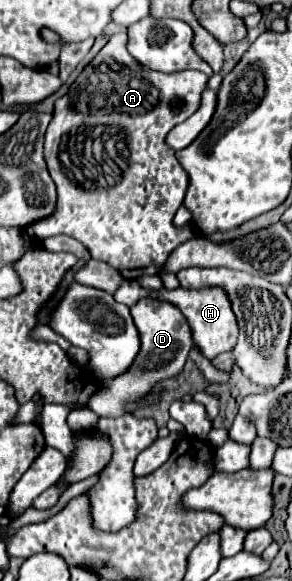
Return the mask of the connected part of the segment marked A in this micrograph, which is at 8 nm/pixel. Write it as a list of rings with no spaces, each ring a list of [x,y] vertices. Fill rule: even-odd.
[[[125,32],[113,34],[109,38],[109,42],[101,48],[101,52],[85,66],[85,70],[79,76],[97,78],[95,94],[99,96],[99,106],[93,110],[95,114],[91,114],[91,112],[89,112],[89,116],[81,114],[81,110],[83,110],[81,104],[85,106],[85,96],[91,94],[87,84],[77,86],[77,111],[73,108],[71,94],[65,94],[63,98],[59,98],[55,102],[53,119],[44,138],[44,159],[49,166],[51,178],[55,180],[57,202],[51,216],[31,224],[27,234],[37,240],[45,240],[45,238],[57,234],[73,236],[87,246],[93,260],[101,260],[101,262],[117,268],[125,280],[137,280],[143,274],[151,274],[151,276],[161,276],[161,282],[167,290],[179,288],[177,274],[167,272],[163,268],[165,268],[169,254],[179,244],[187,242],[189,238],[195,238],[197,234],[195,234],[195,230],[191,230],[191,226],[177,228],[173,224],[173,216],[175,216],[177,208],[183,204],[183,198],[185,198],[185,192],[189,186],[189,176],[183,170],[183,166],[179,164],[179,160],[175,158],[175,150],[171,150],[167,146],[165,136],[173,126],[187,120],[199,108],[201,94],[207,88],[209,76],[203,72],[197,72],[197,70],[163,74],[163,72],[153,72],[153,70],[145,68],[143,64],[133,60],[133,56],[129,56]]]

